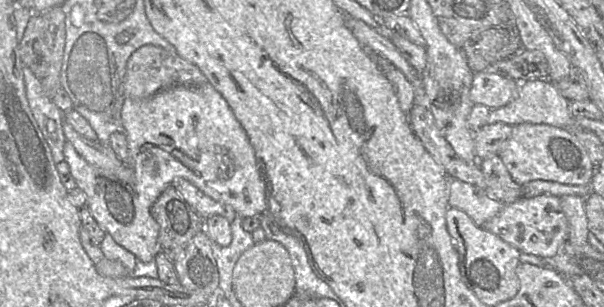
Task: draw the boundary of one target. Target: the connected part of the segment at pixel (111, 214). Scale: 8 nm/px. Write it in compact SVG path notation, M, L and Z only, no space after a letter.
M209 83L198 87L175 86L159 91L148 98L126 99L122 105L121 120L128 147L128 156L126 158L126 162L122 162L123 164L121 167L117 169L103 169L93 166L83 159L74 149L72 144L68 143L67 141L65 142L63 153L64 161L68 164L70 173L75 180L77 187L86 195L86 207L89 209L92 217L106 234L109 234L117 244L131 252L136 257L137 261L147 263L155 259L155 256L158 253L157 240L159 226L150 214L150 207L158 198L160 193L166 187L170 186L175 178L182 178L189 181L206 196L217 202L230 206L235 211L237 216L240 216L241 218L260 216L263 213L266 213L265 184L257 168L255 151L245 130L236 119L225 99Z

